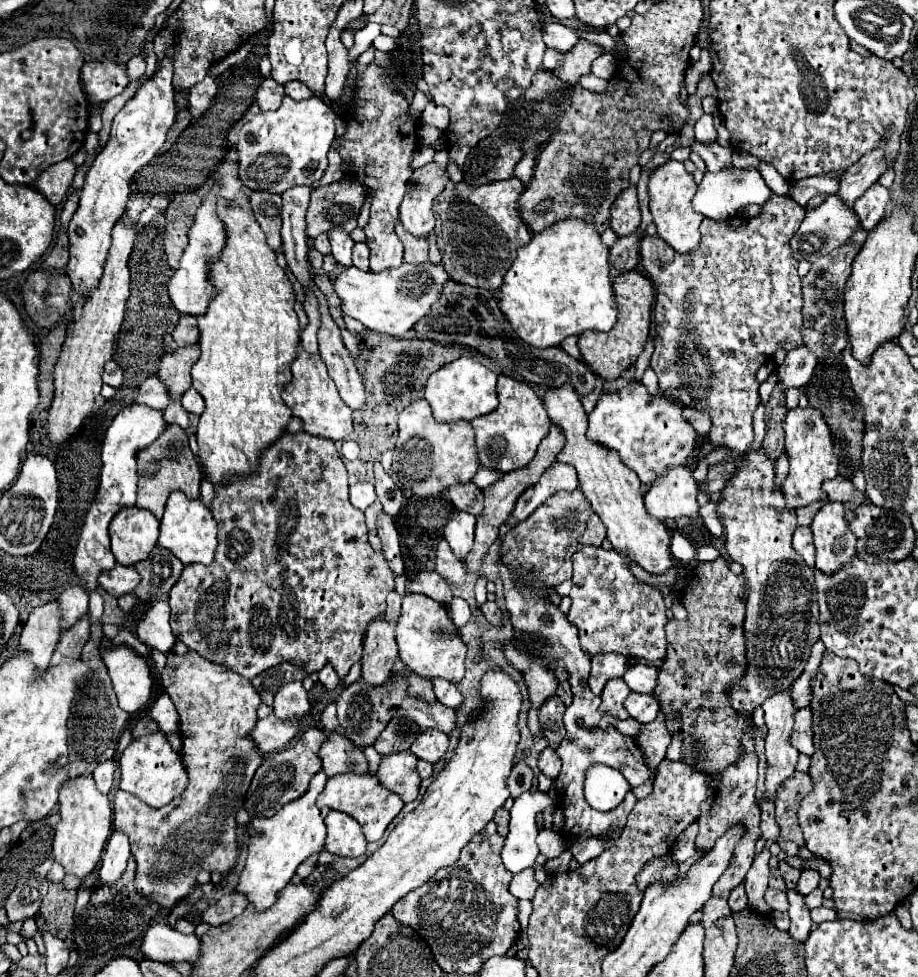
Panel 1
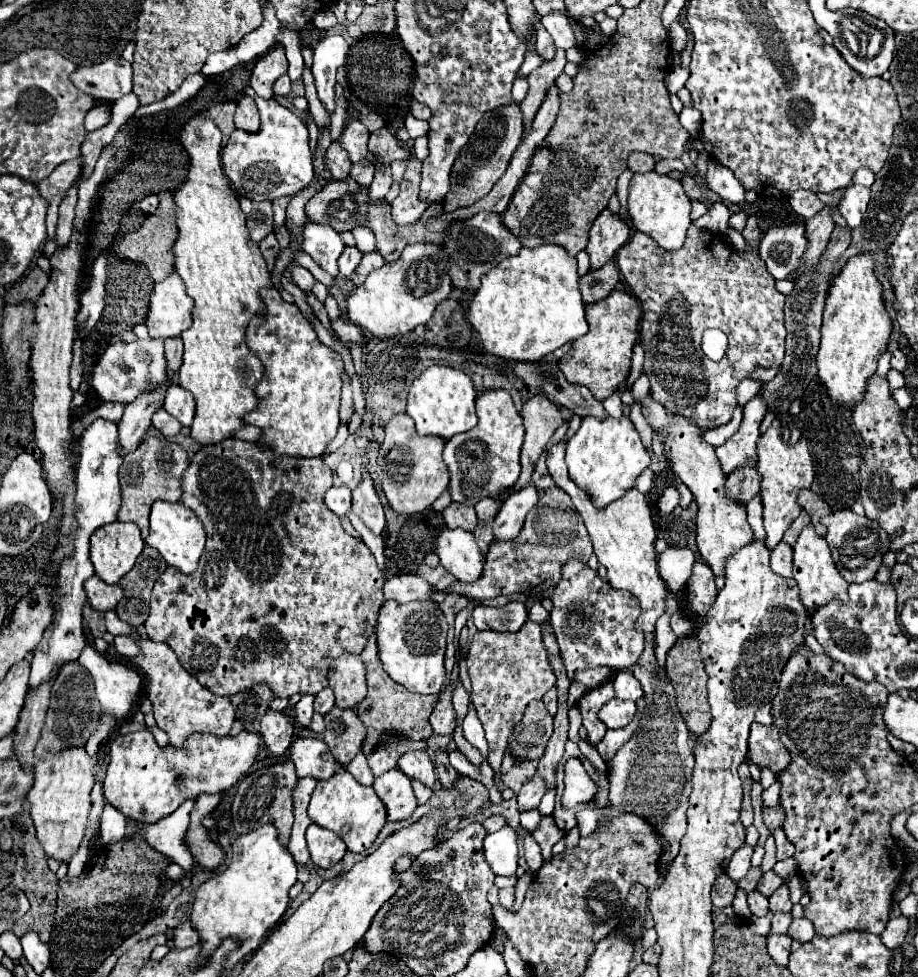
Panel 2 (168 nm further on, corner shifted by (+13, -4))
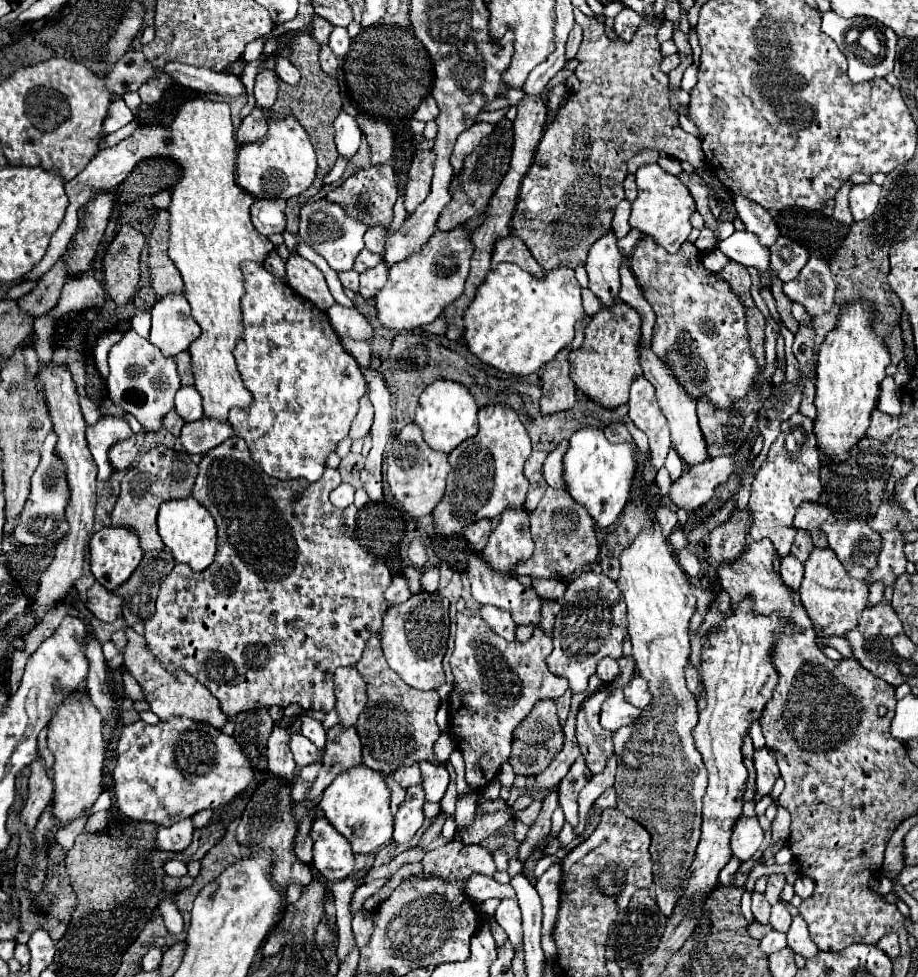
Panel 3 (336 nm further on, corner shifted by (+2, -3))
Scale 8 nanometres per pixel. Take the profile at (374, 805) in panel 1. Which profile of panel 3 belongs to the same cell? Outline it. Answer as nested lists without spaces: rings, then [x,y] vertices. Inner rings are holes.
[[[366,765],[350,767],[340,773],[324,791],[320,801],[324,817],[350,841],[354,853],[370,853],[392,839],[394,817],[390,813],[390,787],[386,777]]]

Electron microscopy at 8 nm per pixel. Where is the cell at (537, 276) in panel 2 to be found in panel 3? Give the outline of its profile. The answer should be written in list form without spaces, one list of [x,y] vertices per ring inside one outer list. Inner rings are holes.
[[[512,263],[490,269],[464,313],[464,339],[468,351],[484,365],[504,375],[532,375],[552,361],[562,347],[572,343],[574,323],[586,317],[580,291],[574,271],[568,267],[546,271],[544,281],[538,281]]]

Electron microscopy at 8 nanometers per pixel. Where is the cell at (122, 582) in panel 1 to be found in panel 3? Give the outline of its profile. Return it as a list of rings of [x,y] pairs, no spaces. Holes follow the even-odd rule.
[[[94,583],[92,589],[88,591],[86,607],[94,613],[96,619],[100,619],[104,623],[112,623],[120,615],[122,597],[106,591],[100,583]]]

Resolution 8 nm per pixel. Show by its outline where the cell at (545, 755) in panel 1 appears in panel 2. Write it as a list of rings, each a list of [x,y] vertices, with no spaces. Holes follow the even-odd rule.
[[[535,774],[533,778],[529,778],[529,780],[523,784],[521,792],[517,794],[517,798],[519,798],[519,800],[517,800],[517,802],[519,802],[519,810],[537,808],[541,796],[545,794],[545,790],[547,790],[545,780],[543,780],[539,774]]]

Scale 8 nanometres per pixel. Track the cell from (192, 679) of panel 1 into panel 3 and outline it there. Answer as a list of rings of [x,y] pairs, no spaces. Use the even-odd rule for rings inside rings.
[[[126,629],[126,637],[128,637],[128,645],[124,647],[124,665],[134,675],[138,685],[142,687],[144,701],[150,705],[150,711],[154,711],[162,721],[166,721],[174,715],[182,715],[182,717],[188,717],[194,721],[210,723],[216,729],[224,727],[228,717],[220,711],[216,697],[202,683],[198,683],[192,675],[184,673],[182,669],[176,673],[168,673],[160,665],[160,661],[148,651],[146,639],[142,635],[134,633],[134,629]]]

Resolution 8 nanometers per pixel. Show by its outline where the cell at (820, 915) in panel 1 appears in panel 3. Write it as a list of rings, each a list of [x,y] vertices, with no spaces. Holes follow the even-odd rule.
[[[800,915],[792,917],[792,925],[790,925],[790,931],[786,933],[788,937],[788,947],[802,955],[804,959],[810,959],[810,957],[816,957],[818,953],[818,947],[812,943],[810,935],[808,935],[808,927],[806,927],[806,921],[802,921]]]

